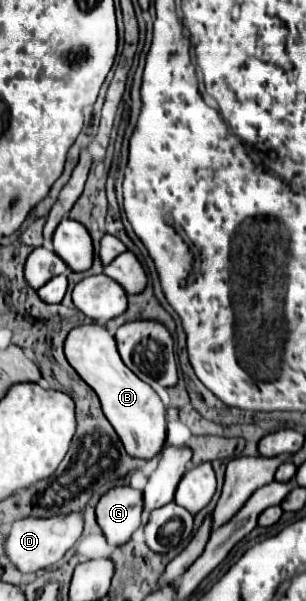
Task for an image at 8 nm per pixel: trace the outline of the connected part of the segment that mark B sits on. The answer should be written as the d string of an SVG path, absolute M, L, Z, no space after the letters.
M98 323L78 325L68 333L64 341L64 353L76 373L96 391L102 403L102 411L122 439L128 455L140 459L158 457L166 441L164 403L148 383L144 383L124 365L116 349L114 335L110 335L108 329Z

